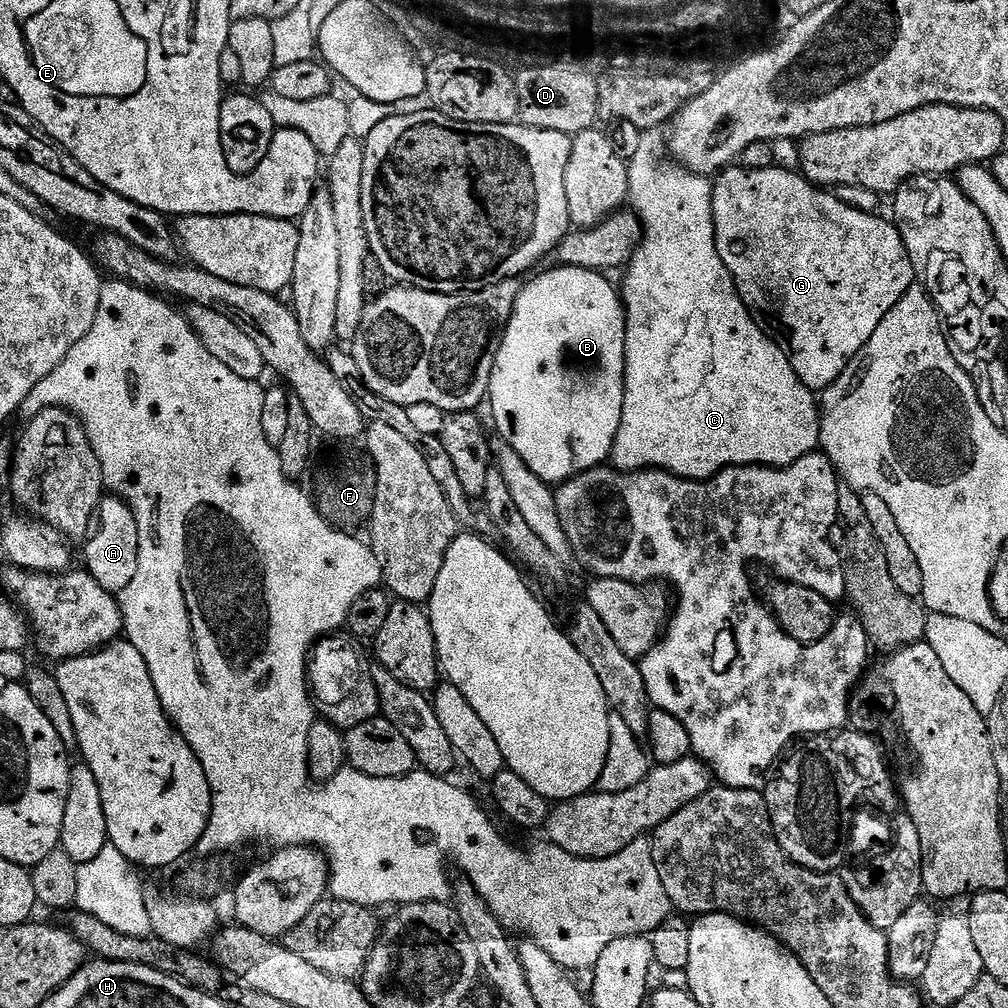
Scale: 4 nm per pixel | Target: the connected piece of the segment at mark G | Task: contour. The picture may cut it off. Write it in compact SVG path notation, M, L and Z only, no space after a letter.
M729 166L715 177L712 185L712 217L714 218L714 230L716 231L716 249L722 254L722 262L726 262L726 270L730 270L732 281L736 283L736 293L742 298L742 302L748 307L748 313L752 321L769 336L773 342L786 354L790 366L794 366L794 374L813 393L823 393L846 370L846 366L870 342L870 334L878 330L878 322L890 314L890 310L900 301L906 290L914 287L916 272L908 257L908 251L904 245L904 237L900 235L899 228L891 219L883 220L880 214L863 212L846 202L842 202L831 191L814 185L805 180L799 171L789 170L784 166L773 166L766 170L750 170L739 166Z

